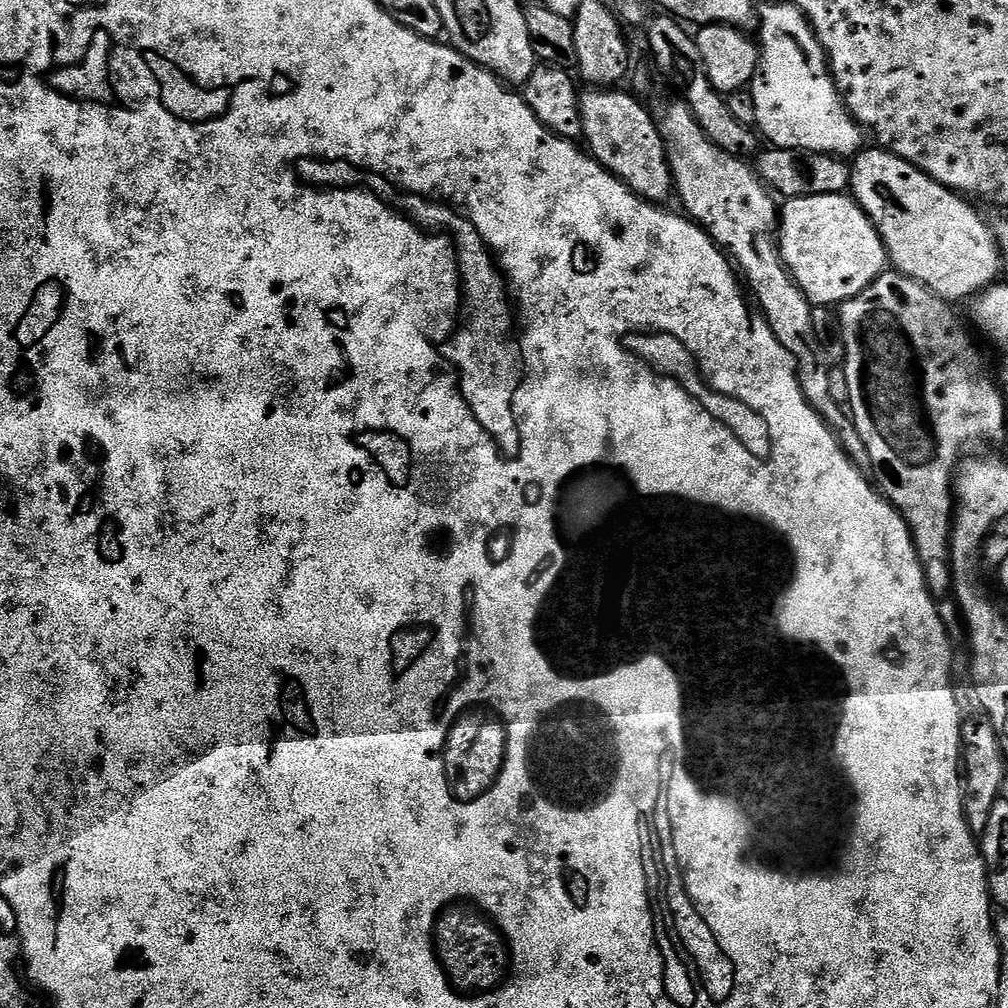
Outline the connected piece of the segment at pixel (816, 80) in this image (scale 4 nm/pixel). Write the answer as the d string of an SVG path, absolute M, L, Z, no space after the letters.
M792 2L764 4L761 8L759 5L759 28L760 67L758 78L750 85L759 135L778 148L831 152L841 158L849 155L848 144L852 150L859 149L865 143L865 133L844 107L828 70L824 47L813 34L802 10Z

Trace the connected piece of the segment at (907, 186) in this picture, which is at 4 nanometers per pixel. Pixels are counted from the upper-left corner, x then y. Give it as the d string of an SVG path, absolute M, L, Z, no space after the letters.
M879 146L865 147L855 153L856 161L850 164L852 183L850 195L860 209L870 218L872 225L884 243L891 267L901 276L909 276L929 288L941 300L955 302L975 297L978 293L997 283L1000 276L1000 244L996 241L993 225L987 224L961 193L942 186L910 162L898 158L892 152Z

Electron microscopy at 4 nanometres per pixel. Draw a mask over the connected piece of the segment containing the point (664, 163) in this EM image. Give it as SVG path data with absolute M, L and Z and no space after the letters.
M596 86L580 92L583 143L592 159L597 160L610 174L623 180L635 196L649 200L652 204L667 205L667 200L673 199L674 185L664 135L660 133L649 109L647 112L630 93L616 91L620 90L605 90Z

